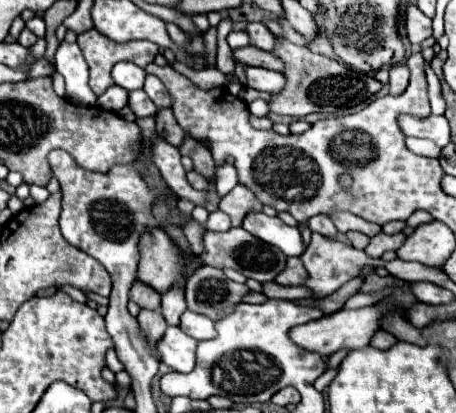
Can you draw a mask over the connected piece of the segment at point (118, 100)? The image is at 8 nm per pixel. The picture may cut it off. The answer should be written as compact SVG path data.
M112 85L110 89L106 89L106 93L102 93L98 97L98 105L106 111L112 111L112 113L118 113L122 107L128 105L128 91L118 87L118 85Z

